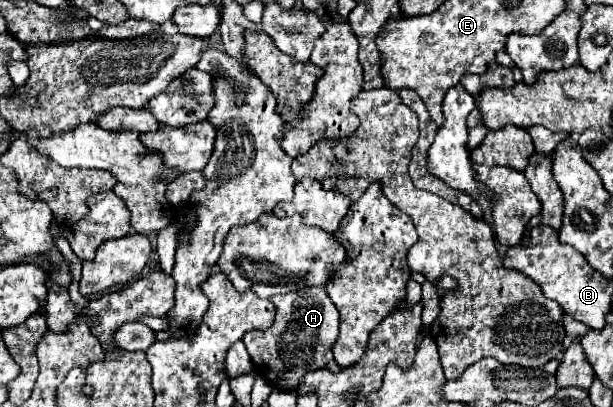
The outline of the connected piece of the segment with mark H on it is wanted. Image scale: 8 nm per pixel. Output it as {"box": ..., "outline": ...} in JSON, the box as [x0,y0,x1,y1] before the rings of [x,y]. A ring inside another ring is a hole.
{"box":[243,288,339,390],"outline":[[[307,288],[273,296],[277,316],[271,328],[251,330],[243,336],[247,352],[257,372],[279,390],[295,390],[303,374],[325,368],[333,358],[331,348],[339,336],[339,312],[323,288]]]}

